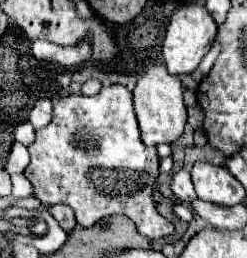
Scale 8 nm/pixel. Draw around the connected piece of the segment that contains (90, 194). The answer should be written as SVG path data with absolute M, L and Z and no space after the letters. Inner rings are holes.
M124 85L102 87L98 95L60 97L52 109L50 125L36 129L36 141L28 145L30 165L24 175L34 187L34 195L44 205L64 203L74 209L76 223L92 227L108 215L126 215L148 239L174 233L174 225L156 213L152 187L158 177L158 155L154 147L144 147L134 115L132 93ZM122 171L138 177L102 177L102 173Z

